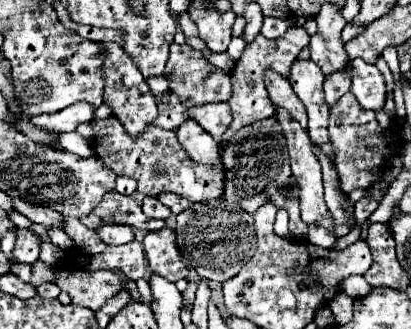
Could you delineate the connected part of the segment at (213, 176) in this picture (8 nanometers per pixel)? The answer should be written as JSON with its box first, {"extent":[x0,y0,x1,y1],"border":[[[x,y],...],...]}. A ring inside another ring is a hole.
{"extent":[99,127,223,203],"border":[[[147,127],[143,131],[143,135],[125,137],[125,143],[121,145],[121,149],[99,149],[103,163],[113,169],[117,175],[133,175],[139,179],[139,191],[143,195],[151,195],[151,197],[159,197],[165,191],[177,193],[185,199],[189,199],[191,203],[199,203],[199,201],[207,201],[207,199],[215,199],[223,195],[223,163],[215,163],[215,167],[207,167],[207,165],[195,165],[195,161],[183,151],[183,147],[179,145],[175,131],[165,131],[165,129],[157,129],[157,127]],[[155,167],[167,169],[165,175],[157,175],[153,173]]]}

